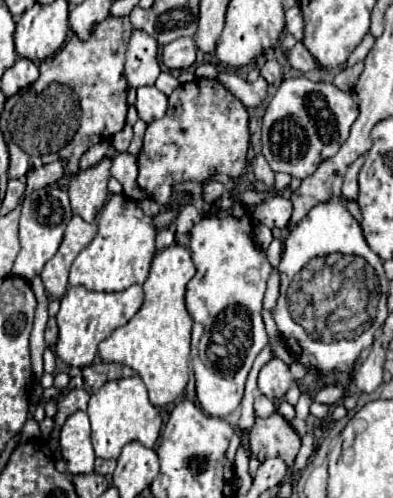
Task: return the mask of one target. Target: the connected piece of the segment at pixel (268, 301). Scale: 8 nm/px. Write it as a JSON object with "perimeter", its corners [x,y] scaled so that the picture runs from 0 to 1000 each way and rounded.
{"perimeter":[[[695,538],[690,542],[690,554],[679,562],[679,586],[674,586],[674,602],[669,602],[669,614],[679,622],[695,622],[700,606],[705,606],[705,594],[710,594],[710,542]]]}

